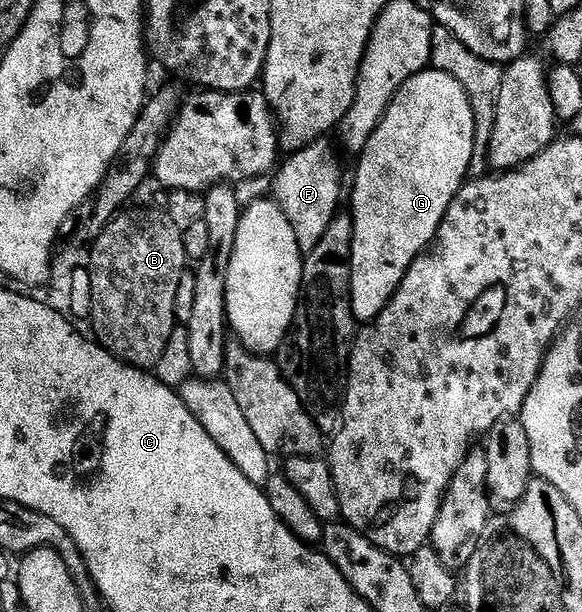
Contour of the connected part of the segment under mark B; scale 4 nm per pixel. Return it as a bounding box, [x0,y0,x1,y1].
[89,208,189,370]

